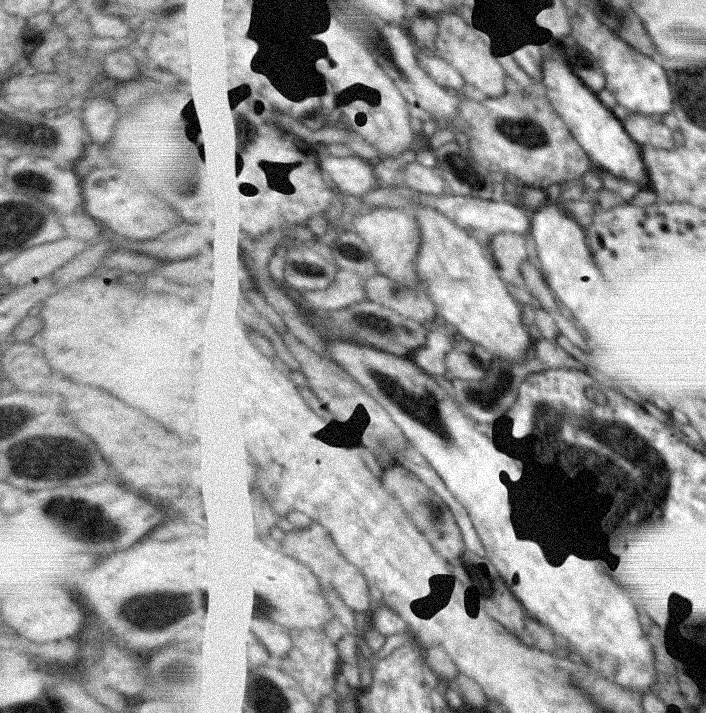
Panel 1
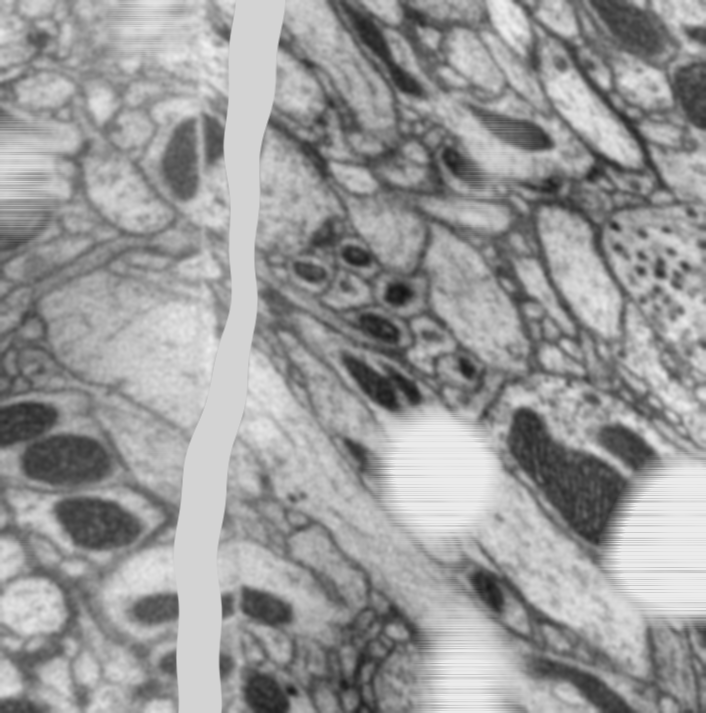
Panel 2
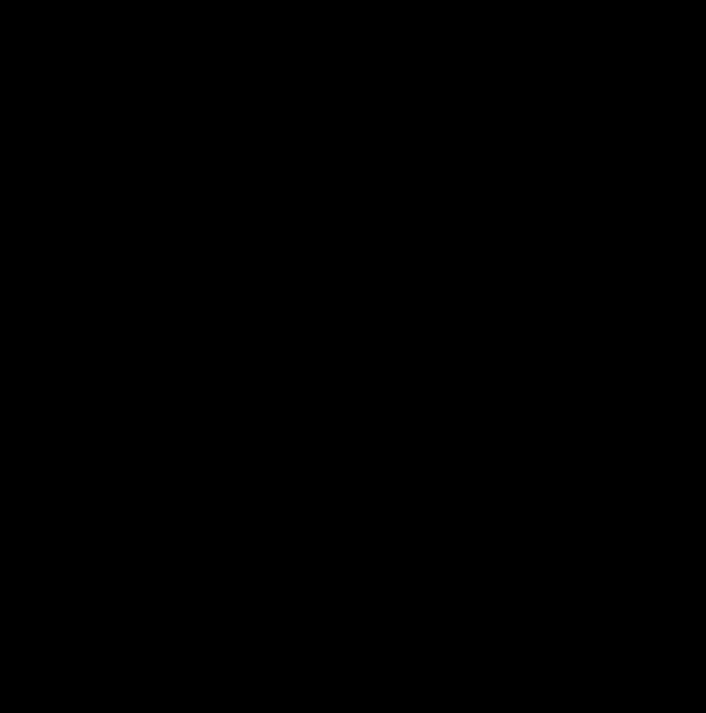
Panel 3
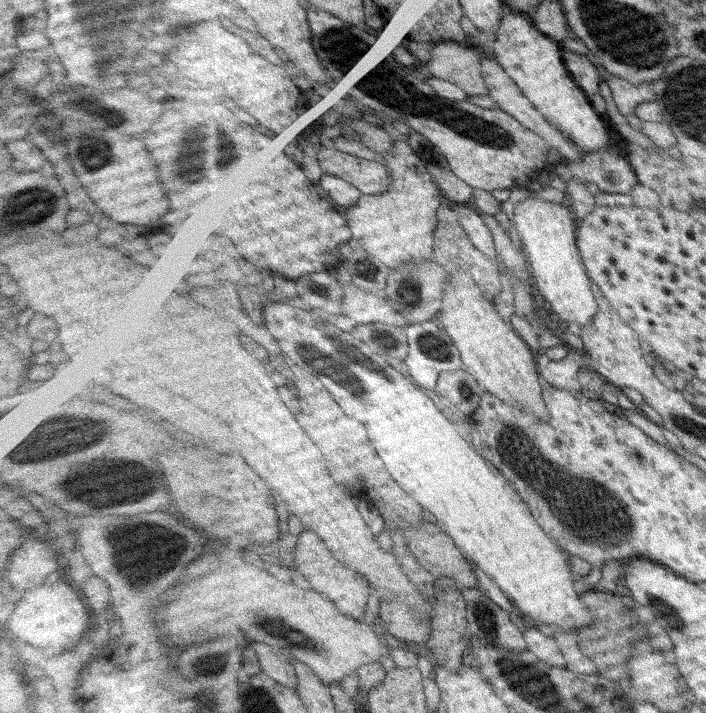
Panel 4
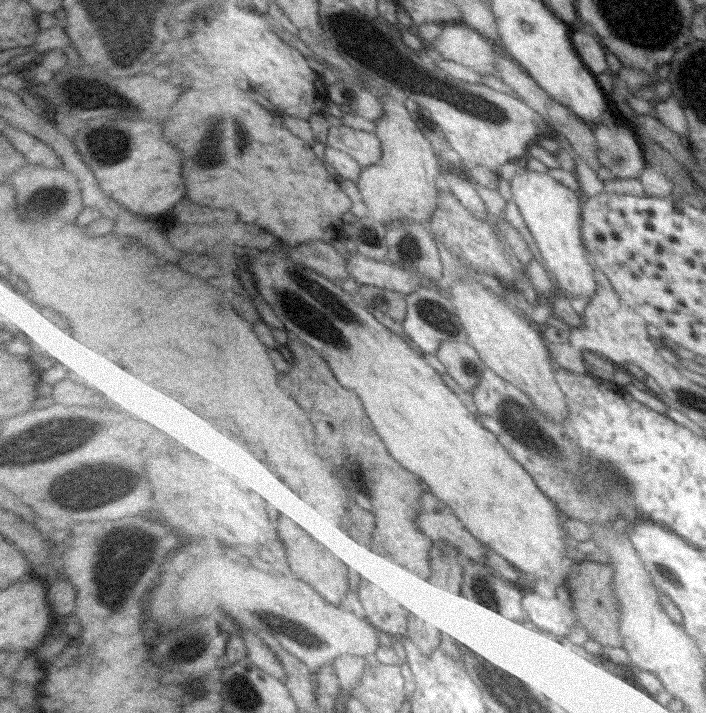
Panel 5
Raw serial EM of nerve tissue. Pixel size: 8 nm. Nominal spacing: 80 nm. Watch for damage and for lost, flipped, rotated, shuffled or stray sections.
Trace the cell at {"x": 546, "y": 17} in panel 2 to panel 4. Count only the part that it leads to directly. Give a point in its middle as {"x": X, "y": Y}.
{"x": 550, "y": 19}

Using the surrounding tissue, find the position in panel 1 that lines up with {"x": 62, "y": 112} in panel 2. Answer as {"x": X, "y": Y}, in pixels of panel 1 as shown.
{"x": 53, "y": 113}

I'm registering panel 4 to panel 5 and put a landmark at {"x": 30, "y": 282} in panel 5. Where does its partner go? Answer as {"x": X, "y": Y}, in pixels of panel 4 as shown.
{"x": 19, "y": 284}

